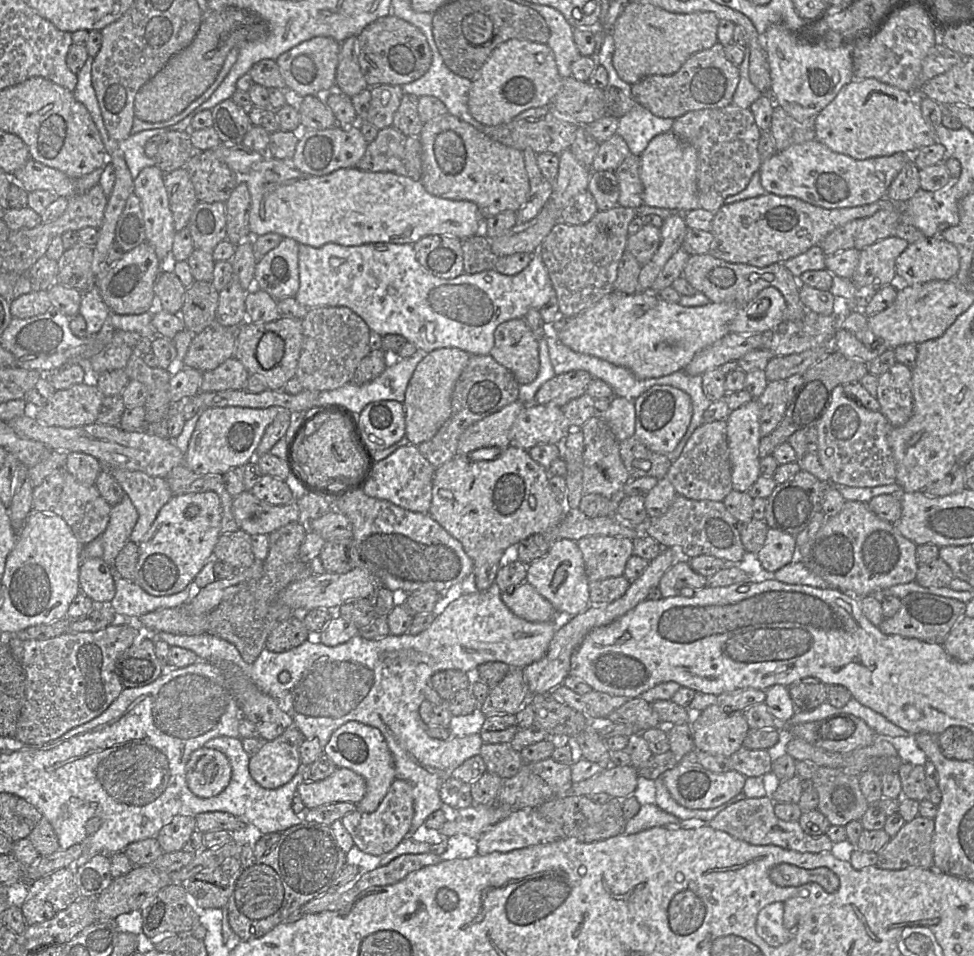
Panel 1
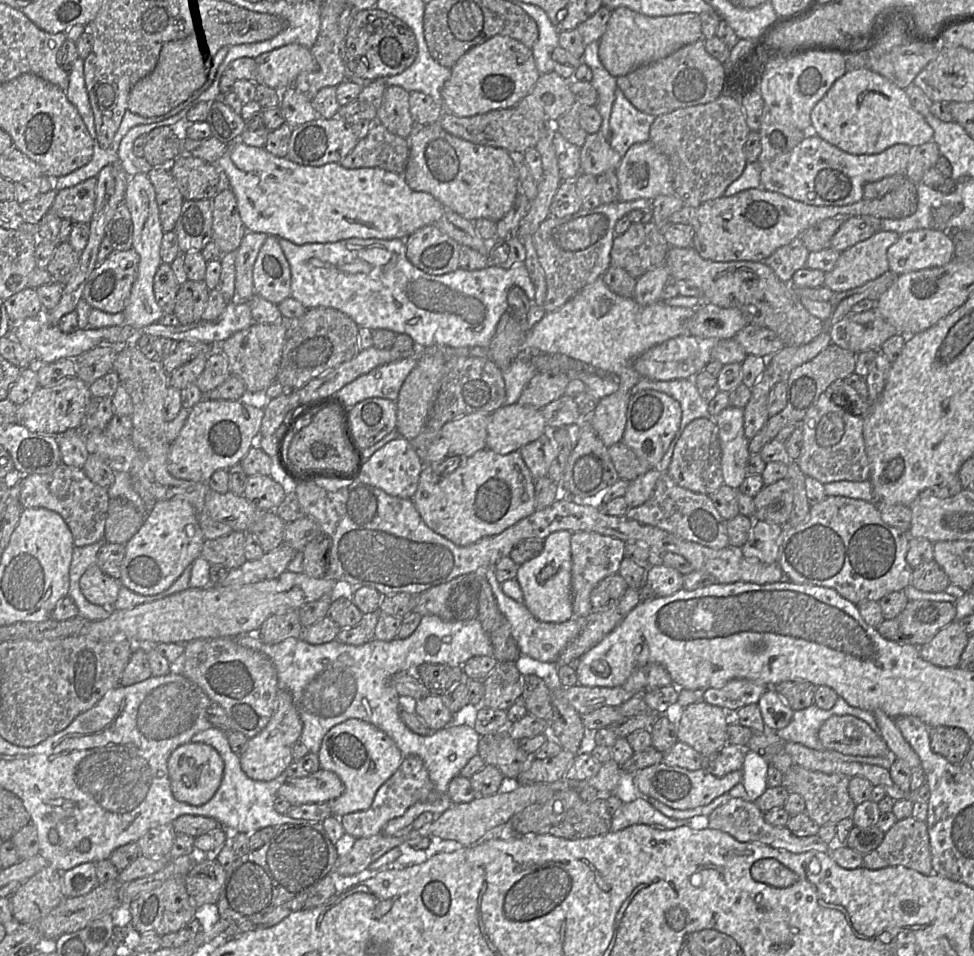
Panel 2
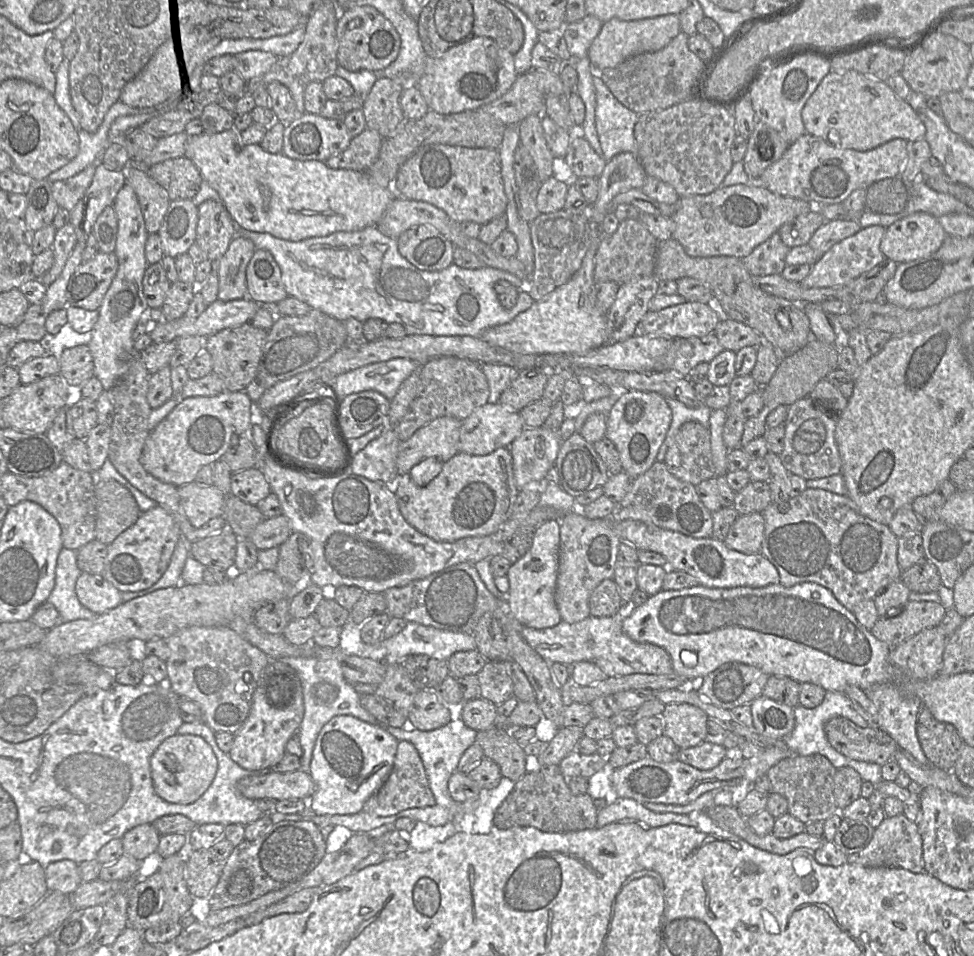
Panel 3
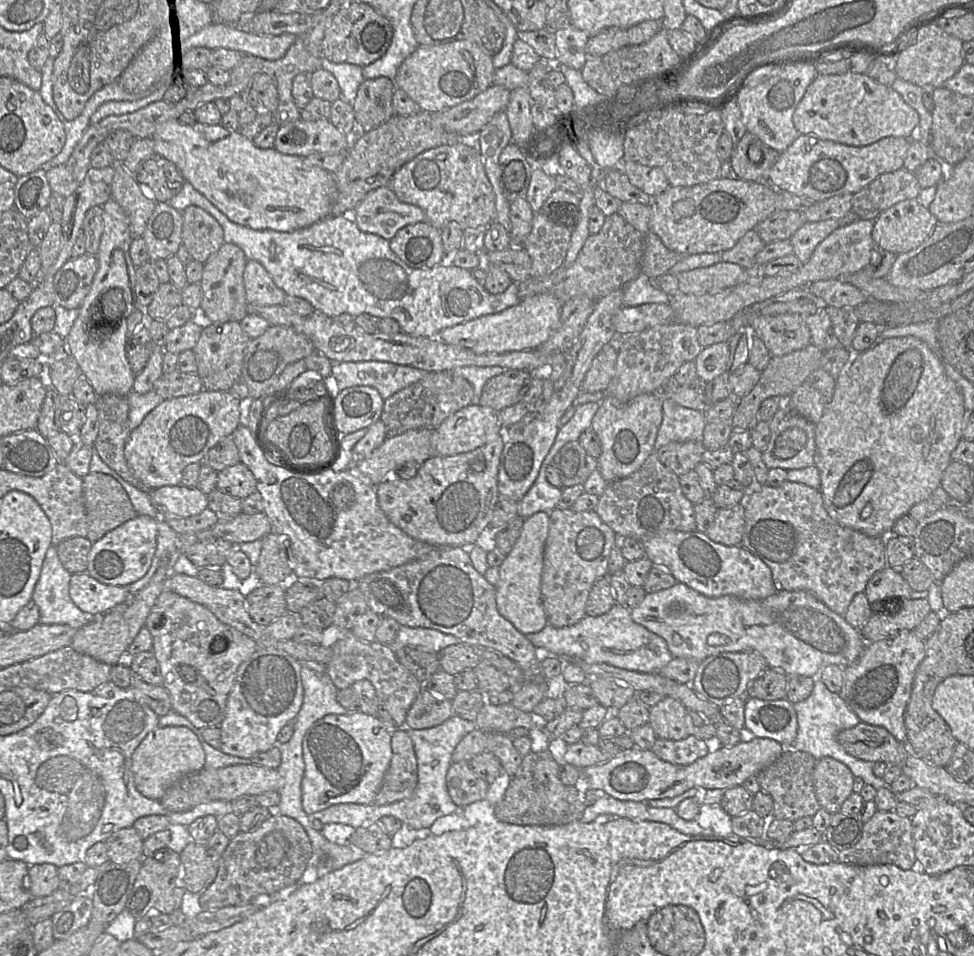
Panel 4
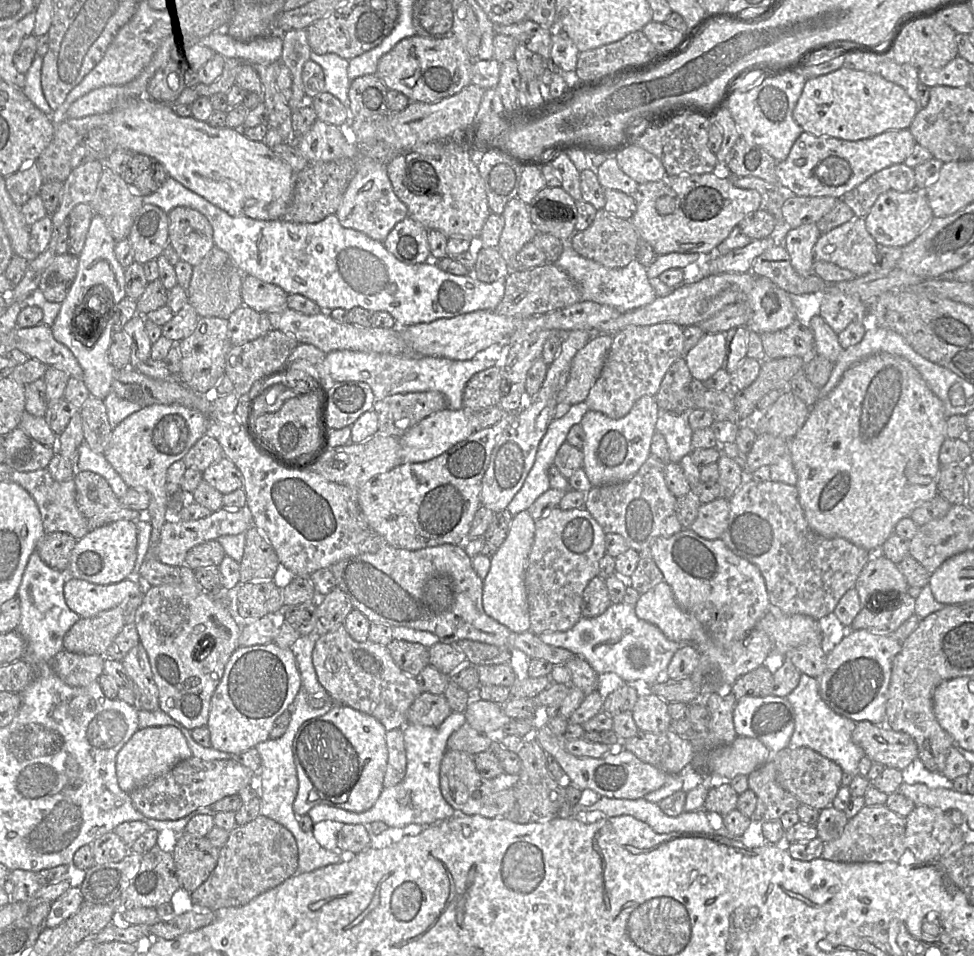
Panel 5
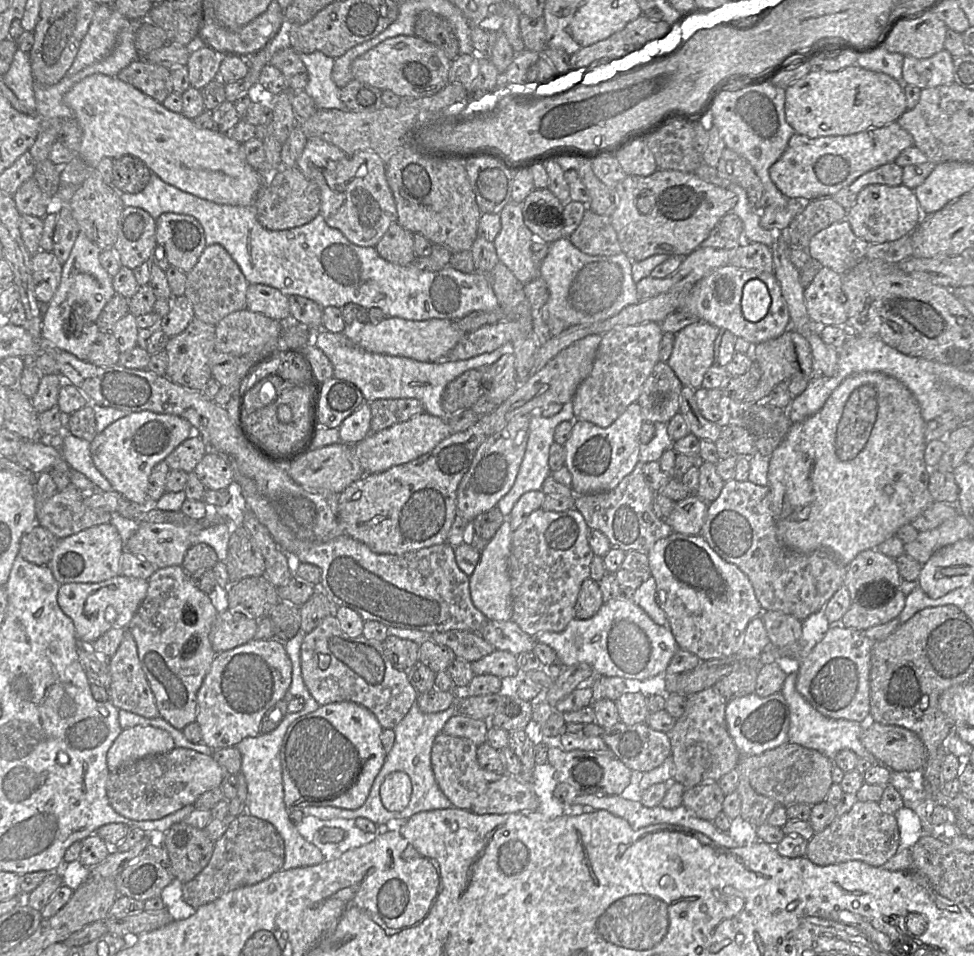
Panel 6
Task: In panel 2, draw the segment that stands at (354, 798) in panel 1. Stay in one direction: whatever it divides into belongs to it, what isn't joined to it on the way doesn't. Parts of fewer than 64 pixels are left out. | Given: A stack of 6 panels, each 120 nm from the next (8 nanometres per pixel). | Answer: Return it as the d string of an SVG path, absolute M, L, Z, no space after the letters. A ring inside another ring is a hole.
M319 769L316 772L298 778L288 778L278 789L278 797L285 798L291 805L308 803L329 803L344 792L344 784L334 772Z

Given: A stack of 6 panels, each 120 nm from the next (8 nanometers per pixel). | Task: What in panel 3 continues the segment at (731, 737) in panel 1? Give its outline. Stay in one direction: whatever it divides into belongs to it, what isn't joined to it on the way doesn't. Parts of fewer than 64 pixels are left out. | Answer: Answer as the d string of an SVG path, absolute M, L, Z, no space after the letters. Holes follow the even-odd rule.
M671 703L660 716L664 733L679 748L690 748L706 741L708 715L697 706L688 703Z

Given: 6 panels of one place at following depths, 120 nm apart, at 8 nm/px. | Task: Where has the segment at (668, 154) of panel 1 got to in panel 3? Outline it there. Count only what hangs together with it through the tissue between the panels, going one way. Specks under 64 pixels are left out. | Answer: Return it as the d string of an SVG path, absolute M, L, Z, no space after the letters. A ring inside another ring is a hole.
M622 152L609 160L598 177L599 190L596 200L589 203L595 212L607 213L609 203L619 193L640 189L647 174L636 154Z

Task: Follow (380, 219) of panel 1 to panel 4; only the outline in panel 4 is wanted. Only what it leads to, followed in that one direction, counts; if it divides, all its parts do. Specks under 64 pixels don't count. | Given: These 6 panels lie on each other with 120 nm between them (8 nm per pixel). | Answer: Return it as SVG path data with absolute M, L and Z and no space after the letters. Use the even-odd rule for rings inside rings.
M168 120L156 128L151 139L155 154L172 162L187 182L234 223L254 230L292 232L331 215L331 206L337 192L334 175L308 164L305 157L282 154L275 148L259 148L239 131L228 130L220 124L205 125L196 122L184 125L178 120Z

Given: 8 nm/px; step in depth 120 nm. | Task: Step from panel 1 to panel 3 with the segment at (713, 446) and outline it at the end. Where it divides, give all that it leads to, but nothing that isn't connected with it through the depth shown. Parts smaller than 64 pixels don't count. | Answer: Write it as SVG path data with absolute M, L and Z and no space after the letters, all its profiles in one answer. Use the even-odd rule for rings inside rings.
M697 421L682 424L668 447L664 463L676 478L694 486L714 478L709 428Z

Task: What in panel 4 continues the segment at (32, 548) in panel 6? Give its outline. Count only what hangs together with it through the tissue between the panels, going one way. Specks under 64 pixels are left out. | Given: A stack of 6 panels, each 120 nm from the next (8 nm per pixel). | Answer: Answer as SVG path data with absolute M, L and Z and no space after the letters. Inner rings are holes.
M87 537L68 538L56 546L58 558L71 574L85 573L92 542Z

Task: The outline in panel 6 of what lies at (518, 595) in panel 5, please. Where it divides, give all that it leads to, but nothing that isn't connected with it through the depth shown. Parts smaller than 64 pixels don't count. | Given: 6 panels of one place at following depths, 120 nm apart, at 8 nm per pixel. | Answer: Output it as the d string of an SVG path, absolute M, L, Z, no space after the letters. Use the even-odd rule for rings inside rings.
M506 519L483 551L479 563L469 576L472 601L489 620L508 621L512 618L511 582L508 572L508 559L513 530Z

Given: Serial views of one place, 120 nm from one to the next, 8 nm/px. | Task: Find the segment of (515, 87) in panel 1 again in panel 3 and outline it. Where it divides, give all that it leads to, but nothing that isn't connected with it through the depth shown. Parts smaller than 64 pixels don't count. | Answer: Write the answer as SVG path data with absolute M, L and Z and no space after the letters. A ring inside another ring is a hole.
M476 37L451 47L438 58L428 57L416 87L431 111L448 115L491 103L505 94L517 77L513 54L491 38Z

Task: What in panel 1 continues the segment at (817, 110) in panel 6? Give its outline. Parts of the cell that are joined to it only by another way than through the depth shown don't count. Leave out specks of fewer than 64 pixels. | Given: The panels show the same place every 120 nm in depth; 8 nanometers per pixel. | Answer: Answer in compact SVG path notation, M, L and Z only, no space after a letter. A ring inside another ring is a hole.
M854 78L814 119L815 139L831 151L855 160L891 156L895 153L912 155L923 147L937 143L935 130L923 118L914 93L900 90L874 78Z

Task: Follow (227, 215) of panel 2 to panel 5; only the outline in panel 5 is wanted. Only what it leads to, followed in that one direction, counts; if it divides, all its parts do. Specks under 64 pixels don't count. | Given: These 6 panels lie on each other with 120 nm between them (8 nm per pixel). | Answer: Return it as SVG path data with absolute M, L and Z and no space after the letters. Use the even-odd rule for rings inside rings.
M176 207L168 213L169 245L180 261L197 266L214 247L213 229L197 210Z

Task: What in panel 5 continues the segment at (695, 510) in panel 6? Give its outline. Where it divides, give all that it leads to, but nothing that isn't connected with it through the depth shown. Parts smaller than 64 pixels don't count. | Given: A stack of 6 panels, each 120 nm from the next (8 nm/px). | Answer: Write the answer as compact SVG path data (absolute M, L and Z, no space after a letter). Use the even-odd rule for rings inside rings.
M725 498L703 503L700 505L698 515L689 529L705 539L720 539L727 527L729 513L729 500Z

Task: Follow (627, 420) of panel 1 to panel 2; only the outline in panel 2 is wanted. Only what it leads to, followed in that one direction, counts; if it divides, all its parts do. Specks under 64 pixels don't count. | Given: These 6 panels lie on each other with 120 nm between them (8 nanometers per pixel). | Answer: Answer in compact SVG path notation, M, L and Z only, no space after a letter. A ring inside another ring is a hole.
M618 390L601 399L591 415L590 423L606 447L622 440L628 402L633 394Z

